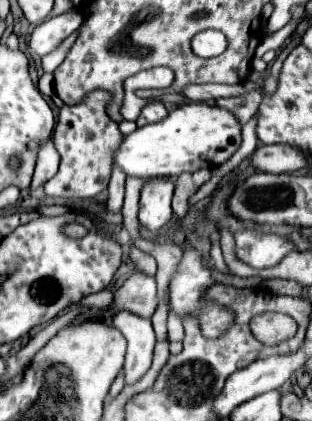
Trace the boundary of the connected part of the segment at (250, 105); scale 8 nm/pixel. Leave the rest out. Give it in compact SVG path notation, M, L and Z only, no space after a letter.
M252 91L252 93L246 93L242 97L230 97L230 99L218 99L216 105L226 109L226 111L232 111L232 115L240 121L240 125L248 123L252 119L252 115L258 111L260 107L260 101L262 101L262 91Z

